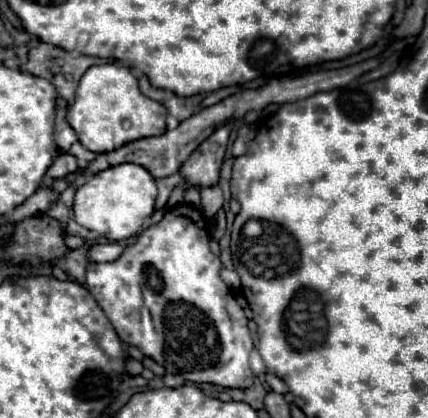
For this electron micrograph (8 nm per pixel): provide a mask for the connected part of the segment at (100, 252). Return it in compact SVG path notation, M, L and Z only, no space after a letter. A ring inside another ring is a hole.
M103 243L103 245L93 245L89 249L89 257L95 263L107 263L107 261L117 261L125 249L119 243Z

